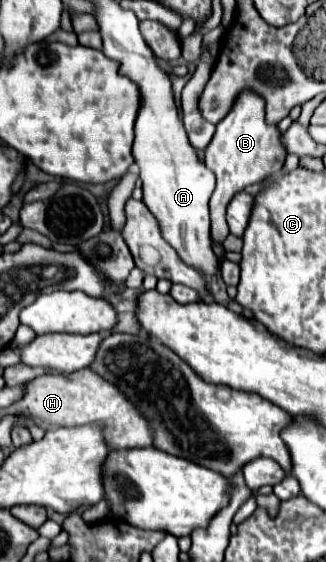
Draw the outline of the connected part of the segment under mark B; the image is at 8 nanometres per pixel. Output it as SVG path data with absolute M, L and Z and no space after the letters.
M243 89L237 95L227 117L217 125L217 131L203 153L205 153L205 165L213 169L217 175L217 187L209 201L211 237L215 241L223 241L229 235L225 223L227 203L233 199L235 193L243 191L247 185L259 183L265 177L281 171L287 157L287 149L283 145L283 133L277 129L277 125L269 125L265 121L265 101L257 97L257 93L253 93L251 89Z

